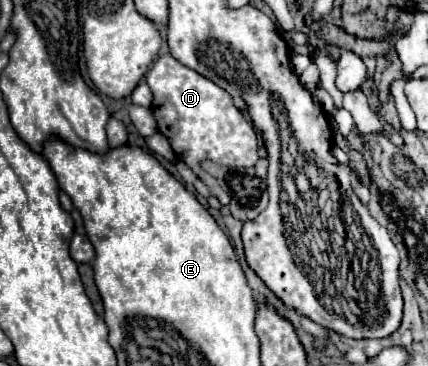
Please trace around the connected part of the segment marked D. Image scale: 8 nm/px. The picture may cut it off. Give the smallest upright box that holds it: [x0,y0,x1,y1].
[146,54,258,204]

